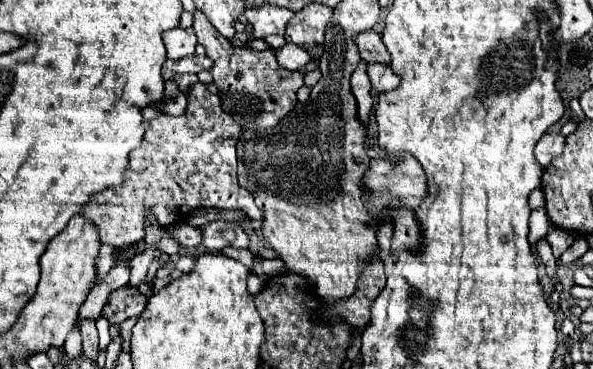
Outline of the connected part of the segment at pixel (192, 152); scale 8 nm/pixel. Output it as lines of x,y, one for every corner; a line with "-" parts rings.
194,84
192,94
188,98
188,108
182,116
162,116
144,122
144,138
142,146
132,150
130,162
126,168
126,178
122,184
106,188
98,192
84,208
84,216
94,220
100,232
102,244
110,244
114,248
136,246
144,240
144,210
150,208
156,212
156,218
170,226
190,214
196,208
220,208
220,210
242,210
250,220
262,220
262,210
256,206
254,196
238,184
236,176
236,142
242,134
242,128
230,118
228,112
222,110
220,96
208,92
204,84

